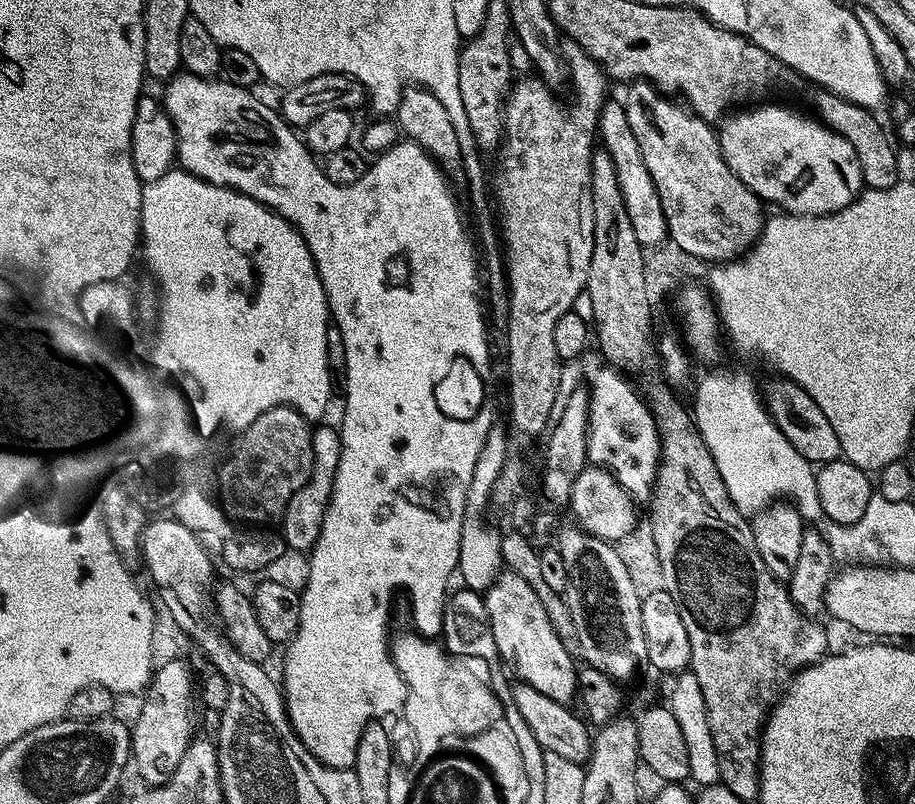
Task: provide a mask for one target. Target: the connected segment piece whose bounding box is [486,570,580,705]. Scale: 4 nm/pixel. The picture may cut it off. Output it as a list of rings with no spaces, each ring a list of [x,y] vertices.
[[[509,570],[505,571],[490,589],[486,616],[490,621],[490,636],[500,644],[512,644],[512,652],[516,656],[516,672],[525,680],[523,683],[527,687],[538,690],[538,694],[546,694],[546,698],[554,698],[554,702],[559,704],[571,705],[572,699],[577,699],[580,686],[577,661],[574,656],[572,661],[563,638],[556,633],[557,625],[552,623],[546,607],[542,606],[538,595],[525,578],[520,578]]]

